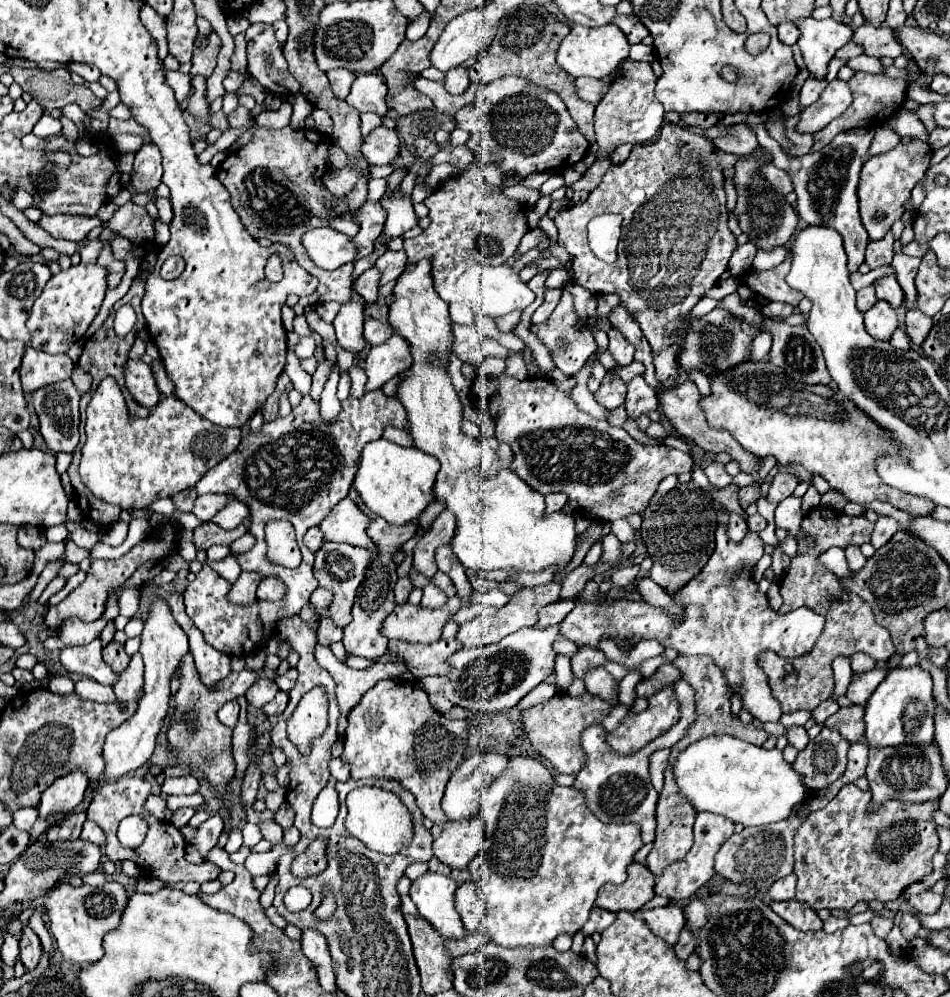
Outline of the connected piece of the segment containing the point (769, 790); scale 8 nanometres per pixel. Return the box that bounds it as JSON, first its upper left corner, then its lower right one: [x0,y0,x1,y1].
[674,735,808,827]

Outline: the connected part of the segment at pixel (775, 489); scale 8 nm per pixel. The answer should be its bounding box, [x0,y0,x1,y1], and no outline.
[768,473,798,503]

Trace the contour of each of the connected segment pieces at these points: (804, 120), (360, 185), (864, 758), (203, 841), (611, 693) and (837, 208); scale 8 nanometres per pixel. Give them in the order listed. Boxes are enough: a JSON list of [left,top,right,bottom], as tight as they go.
[[796,81,852,133],[346,178,368,215],[836,743,868,785],[194,815,224,857],[584,669,620,701],[772,129,874,271]]

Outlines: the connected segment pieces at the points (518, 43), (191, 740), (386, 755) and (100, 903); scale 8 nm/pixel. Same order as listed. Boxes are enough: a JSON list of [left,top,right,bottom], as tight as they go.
[[470,5,594,143],[168,653,256,813],[342,679,468,823],[46,881,128,965]]

